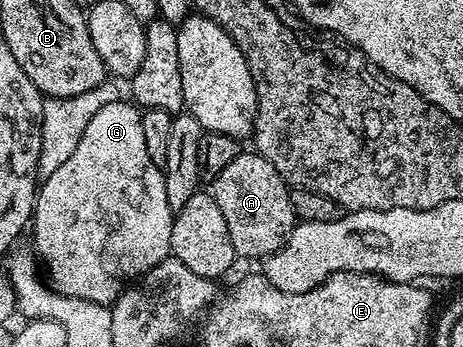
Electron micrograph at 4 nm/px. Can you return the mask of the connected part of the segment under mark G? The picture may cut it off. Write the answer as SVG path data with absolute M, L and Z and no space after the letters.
M127 99L102 105L97 115L89 119L89 127L85 127L73 155L53 175L42 178L38 186L33 214L34 252L56 293L110 306L129 283L157 267L170 254L173 214L169 199L165 199L162 168L145 151L142 118L140 106Z

